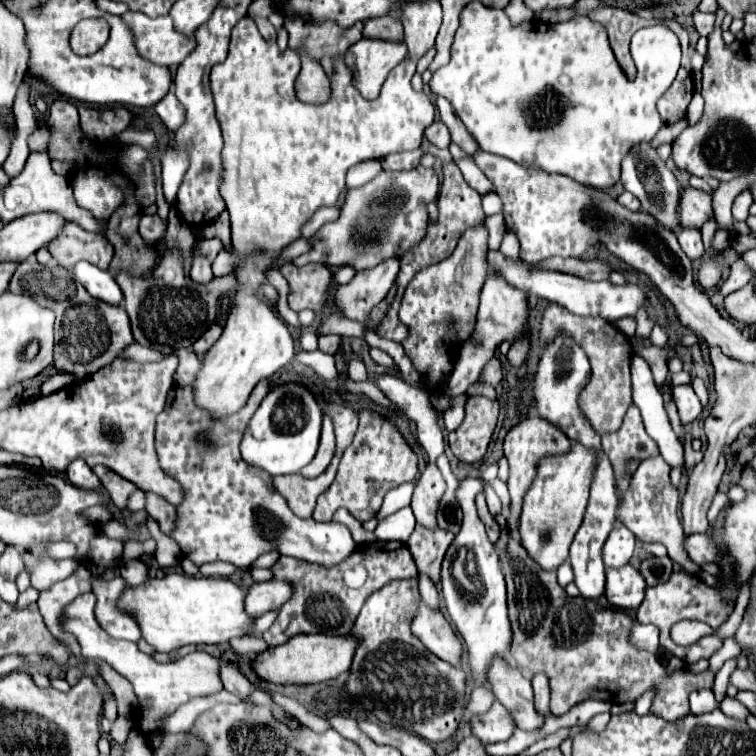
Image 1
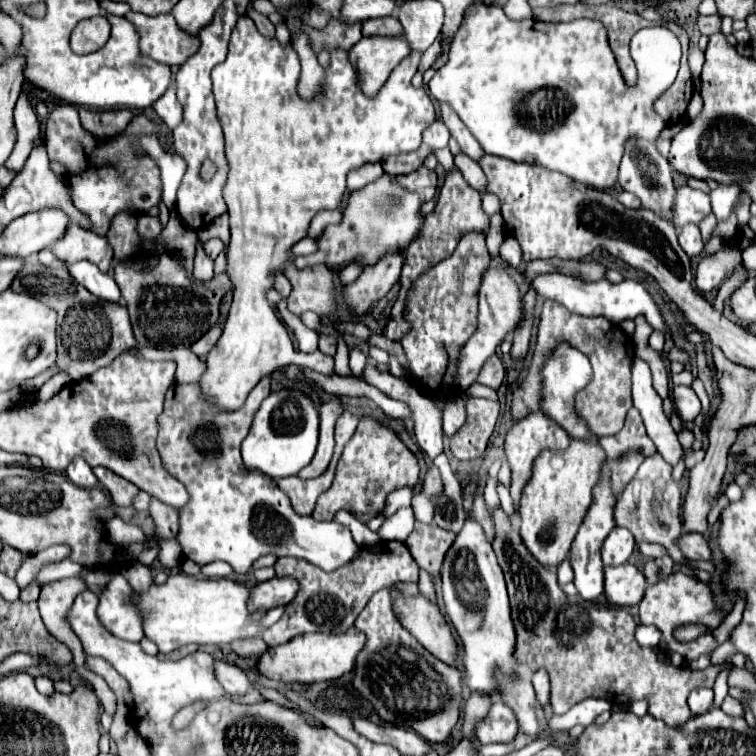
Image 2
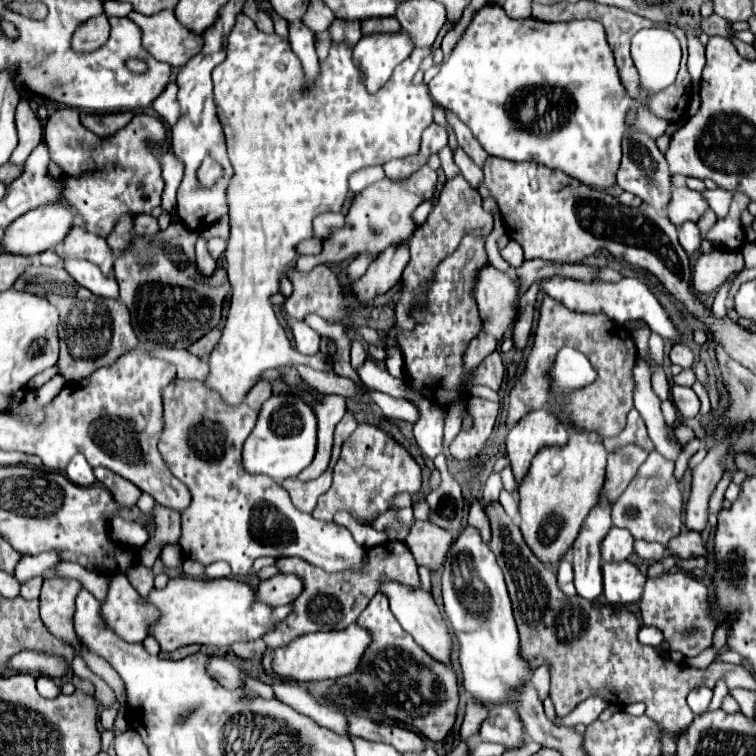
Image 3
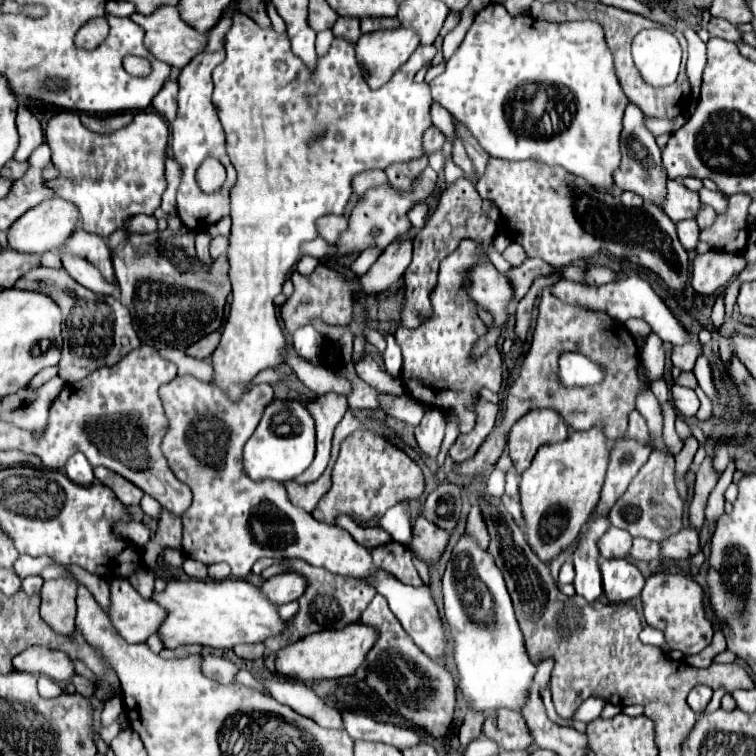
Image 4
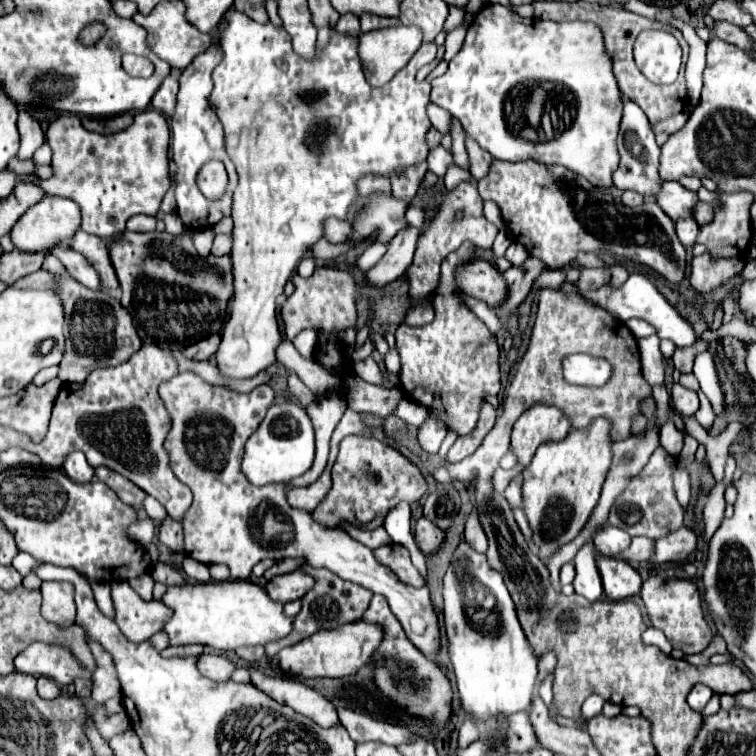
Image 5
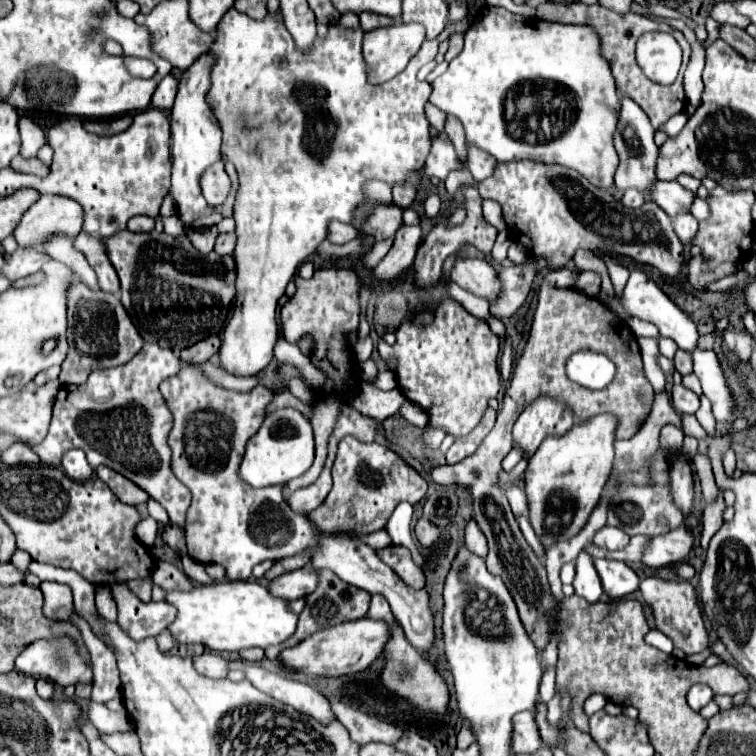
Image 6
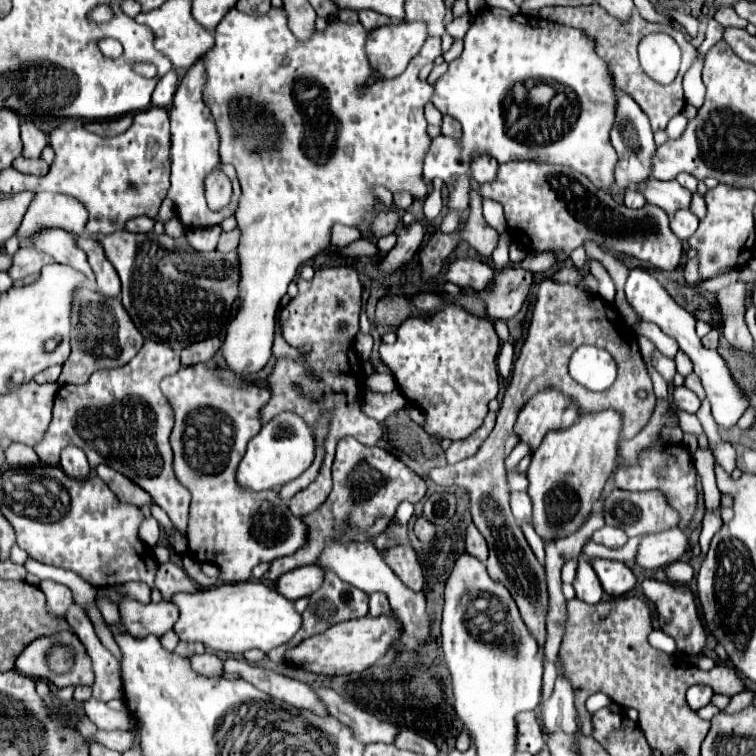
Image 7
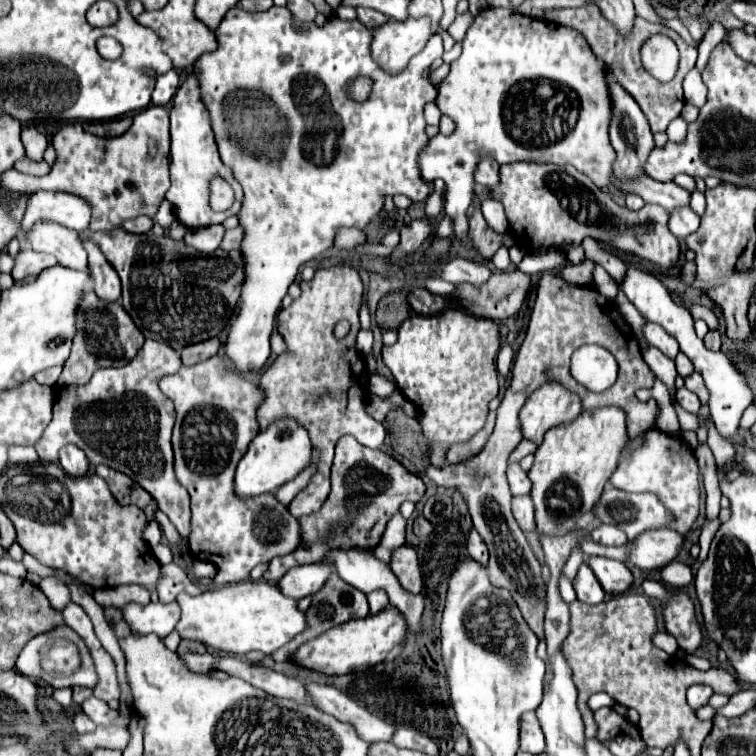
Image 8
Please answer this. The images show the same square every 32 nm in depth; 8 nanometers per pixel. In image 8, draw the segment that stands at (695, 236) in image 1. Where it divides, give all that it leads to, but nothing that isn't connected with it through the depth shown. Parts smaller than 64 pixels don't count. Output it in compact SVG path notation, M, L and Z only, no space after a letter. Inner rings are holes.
M690 206L676 208L676 210L670 214L670 230L672 230L672 234L674 234L678 240L684 240L684 238L690 236L692 232L696 232L698 224L700 224L700 218L698 218L698 214L692 212Z

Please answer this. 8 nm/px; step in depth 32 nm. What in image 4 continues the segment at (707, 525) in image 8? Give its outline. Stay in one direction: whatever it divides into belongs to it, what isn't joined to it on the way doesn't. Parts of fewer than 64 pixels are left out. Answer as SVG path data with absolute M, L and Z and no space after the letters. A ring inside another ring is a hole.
M730 462L728 468L724 470L724 474L720 476L716 488L712 490L710 498L708 498L708 506L706 506L706 522L708 522L708 526L710 526L710 532L712 532L714 526L716 526L714 520L724 512L724 492L726 492L726 488L728 488L728 484L732 482L732 474L734 474L734 464Z

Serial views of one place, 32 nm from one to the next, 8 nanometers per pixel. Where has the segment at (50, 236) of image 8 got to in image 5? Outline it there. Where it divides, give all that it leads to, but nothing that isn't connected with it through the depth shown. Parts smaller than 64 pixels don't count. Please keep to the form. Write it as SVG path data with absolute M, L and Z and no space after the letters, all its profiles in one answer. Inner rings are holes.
M68 242L52 248L52 254L56 254L60 258L60 262L66 266L68 274L78 280L80 284L92 288L92 290L104 290L98 272L88 264L88 260L84 260L84 256L80 256L78 252L70 252Z

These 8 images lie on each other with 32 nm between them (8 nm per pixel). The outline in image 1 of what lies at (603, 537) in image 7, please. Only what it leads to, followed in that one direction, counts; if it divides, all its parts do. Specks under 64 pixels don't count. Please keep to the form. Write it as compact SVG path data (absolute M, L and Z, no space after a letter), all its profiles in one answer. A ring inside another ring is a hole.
M616 526L610 532L610 536L604 544L604 550L602 550L604 564L608 568L620 568L620 566L628 564L628 560L632 558L632 552L634 552L634 542L636 542L636 538L632 536L632 532L628 532L628 528Z

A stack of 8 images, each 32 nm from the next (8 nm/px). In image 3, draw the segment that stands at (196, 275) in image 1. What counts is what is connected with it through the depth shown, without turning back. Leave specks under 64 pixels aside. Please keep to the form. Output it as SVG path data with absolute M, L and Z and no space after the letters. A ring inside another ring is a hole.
M198 238L198 242L196 242L196 262L198 262L198 272L202 276L212 276L212 272L216 268L216 260L208 254L204 238Z

